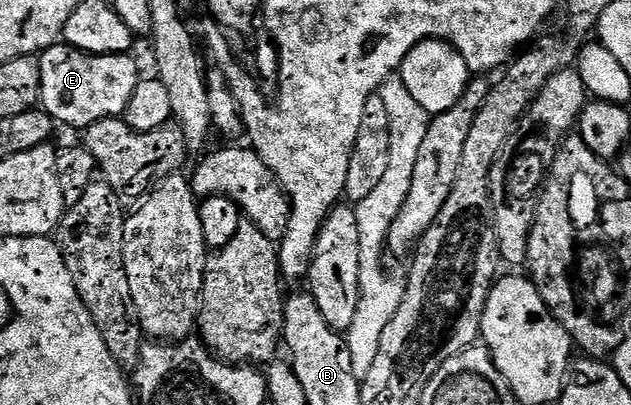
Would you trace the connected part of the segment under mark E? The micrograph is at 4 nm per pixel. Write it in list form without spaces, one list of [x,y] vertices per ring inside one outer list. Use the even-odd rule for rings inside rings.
[[[65,42],[53,44],[41,53],[38,60],[40,70],[41,107],[59,125],[67,124],[70,128],[85,130],[89,124],[101,120],[112,120],[121,117],[128,106],[128,98],[132,98],[132,90],[136,90],[140,73],[138,64],[133,60],[133,55],[119,54],[117,56],[94,56],[91,52],[81,52],[78,48],[71,48]]]

